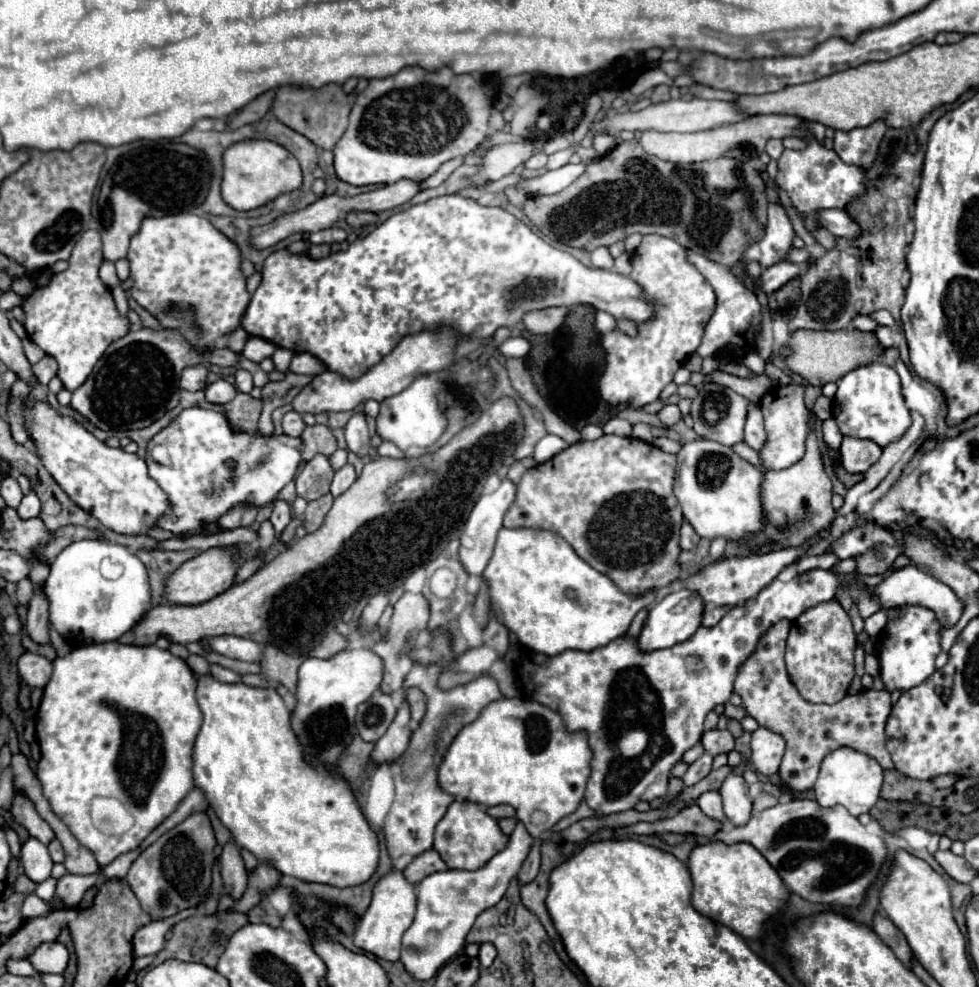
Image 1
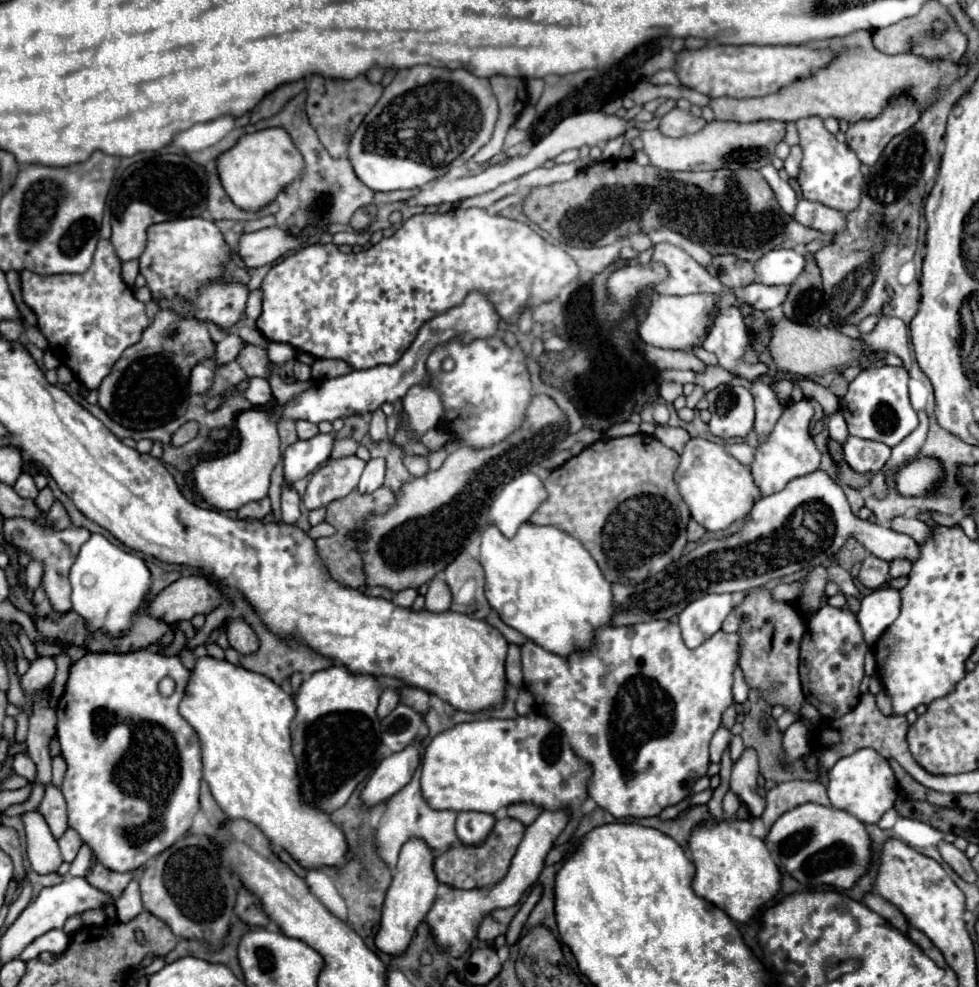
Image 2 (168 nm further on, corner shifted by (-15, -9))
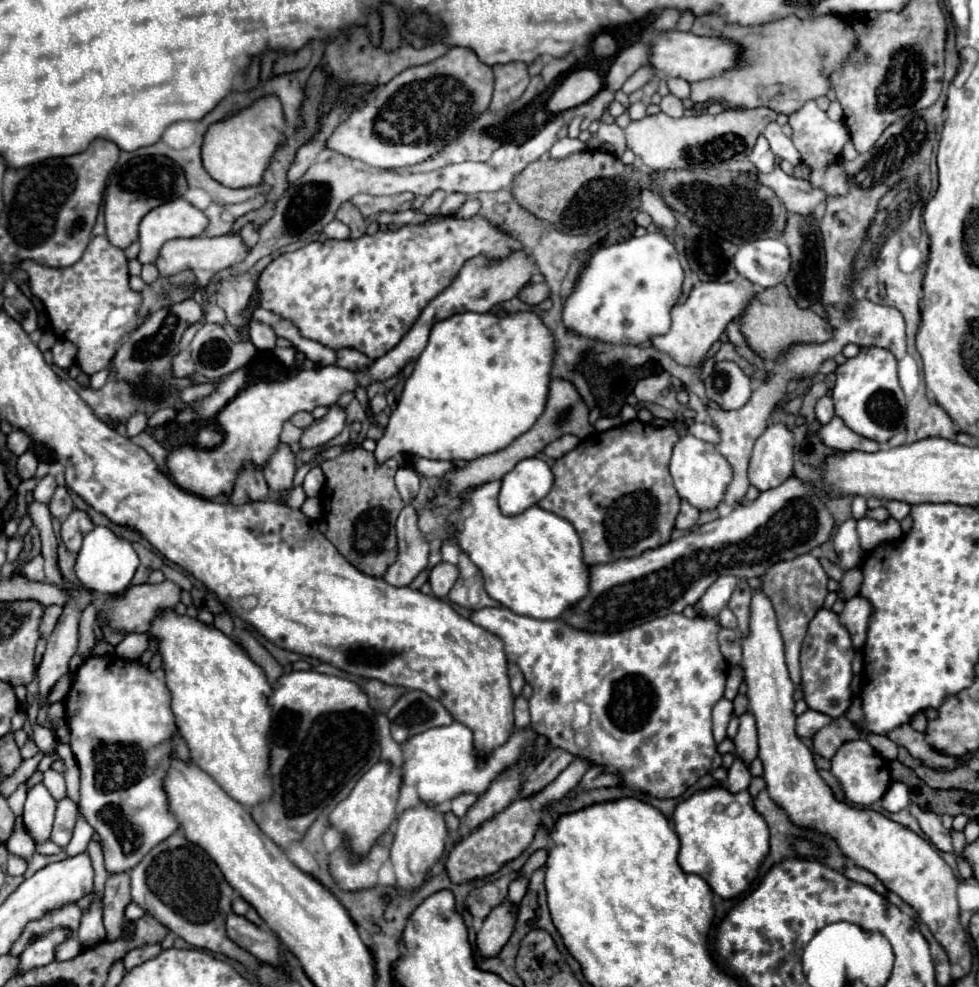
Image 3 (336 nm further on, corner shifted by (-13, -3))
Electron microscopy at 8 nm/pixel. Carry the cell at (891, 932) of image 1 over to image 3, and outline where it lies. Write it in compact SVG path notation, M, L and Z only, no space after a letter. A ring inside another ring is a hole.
M848 864L848 866L844 868L844 874L846 874L850 880L856 880L856 882L860 882L860 884L870 886L870 888L876 890L878 894L886 894L884 884L882 884L882 882L880 882L872 872L868 872L868 870L864 870L864 868L858 868L858 866Z

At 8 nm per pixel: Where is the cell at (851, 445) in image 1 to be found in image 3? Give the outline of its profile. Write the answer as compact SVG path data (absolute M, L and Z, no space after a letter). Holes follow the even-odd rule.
M834 416L828 424L822 424L816 432L822 444L836 452L848 452L848 450L862 450L862 452L876 452L880 450L880 444L874 440L868 440L864 436L858 436L852 432L838 416Z

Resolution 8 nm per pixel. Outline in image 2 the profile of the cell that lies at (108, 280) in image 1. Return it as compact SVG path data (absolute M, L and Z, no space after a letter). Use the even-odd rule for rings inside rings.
M132 260L132 262L124 262L122 264L122 280L132 288L134 286L134 280L138 276L138 262Z

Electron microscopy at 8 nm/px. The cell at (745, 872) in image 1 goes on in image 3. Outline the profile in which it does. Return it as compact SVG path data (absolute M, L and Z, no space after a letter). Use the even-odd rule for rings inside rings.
M712 786L694 792L672 812L674 830L680 838L678 864L684 872L702 876L722 898L736 898L746 892L768 854L768 826L750 802L746 790L732 794L724 786Z

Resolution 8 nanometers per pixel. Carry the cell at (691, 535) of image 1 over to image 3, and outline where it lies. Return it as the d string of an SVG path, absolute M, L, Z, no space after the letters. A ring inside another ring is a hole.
M682 500L680 504L680 514L676 516L676 528L678 530L690 530L698 520L698 510L688 502L688 500Z

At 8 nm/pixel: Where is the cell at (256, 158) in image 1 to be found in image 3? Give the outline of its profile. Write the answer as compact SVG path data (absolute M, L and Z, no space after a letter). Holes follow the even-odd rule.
M274 94L262 96L230 118L210 124L202 142L202 162L206 172L228 188L258 186L274 150L284 140L284 128L282 104Z

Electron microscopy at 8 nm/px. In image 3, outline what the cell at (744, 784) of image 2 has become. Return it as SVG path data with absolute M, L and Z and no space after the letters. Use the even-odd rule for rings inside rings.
M744 712L740 716L740 728L734 738L736 744L736 756L742 758L746 764L750 764L758 756L758 730L756 720L750 712Z

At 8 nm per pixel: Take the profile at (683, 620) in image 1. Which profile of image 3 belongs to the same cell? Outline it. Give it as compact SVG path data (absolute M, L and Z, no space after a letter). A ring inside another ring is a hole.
M720 576L708 588L708 592L702 596L702 600L696 602L696 606L704 612L706 618L714 618L726 606L726 602L732 596L736 584L738 584L738 578L736 576Z

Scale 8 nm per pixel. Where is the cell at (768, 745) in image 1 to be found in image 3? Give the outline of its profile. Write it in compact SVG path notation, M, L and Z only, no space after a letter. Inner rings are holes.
M808 708L802 716L798 716L796 732L798 736L814 736L818 730L822 730L830 722L832 722L832 716L826 716L822 712L814 712Z

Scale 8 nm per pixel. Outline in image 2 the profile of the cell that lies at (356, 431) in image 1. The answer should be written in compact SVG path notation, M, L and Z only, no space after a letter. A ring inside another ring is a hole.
M378 408L376 412L372 412L372 422L370 422L370 438L372 442L384 442L388 440L388 434L386 434L386 416L384 412Z

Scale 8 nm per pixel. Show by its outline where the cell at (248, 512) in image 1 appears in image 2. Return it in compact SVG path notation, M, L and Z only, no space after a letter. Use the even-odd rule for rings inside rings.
M264 498L260 502L250 502L248 506L242 506L238 510L240 520L262 520L268 514L270 514L270 500L268 498Z

